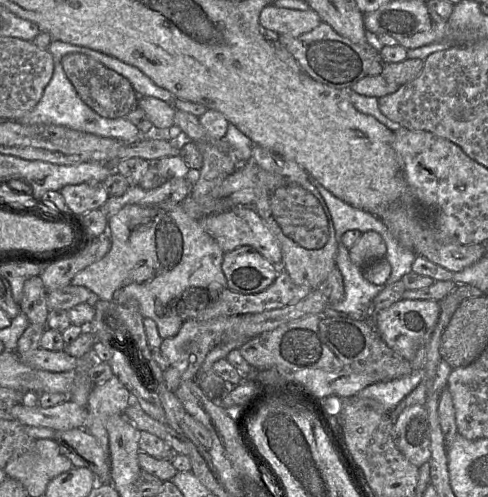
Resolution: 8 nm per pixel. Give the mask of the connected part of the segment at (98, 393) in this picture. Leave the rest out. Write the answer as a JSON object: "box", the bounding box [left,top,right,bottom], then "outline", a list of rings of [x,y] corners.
{"box":[86,375,130,453],"outline":[[[116,375],[102,384],[94,385],[90,392],[86,430],[96,438],[107,453],[109,453],[109,439],[106,422],[111,416],[124,413],[130,404],[130,395],[128,388]]]}

